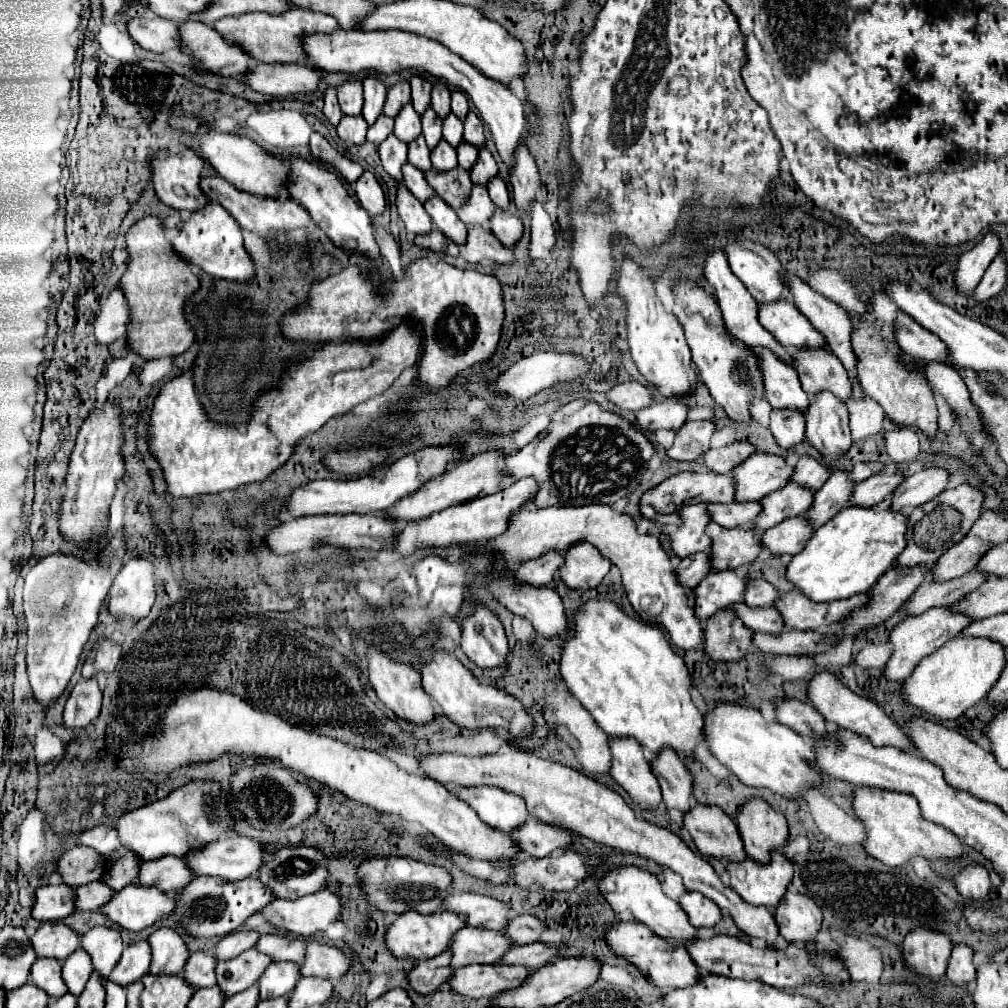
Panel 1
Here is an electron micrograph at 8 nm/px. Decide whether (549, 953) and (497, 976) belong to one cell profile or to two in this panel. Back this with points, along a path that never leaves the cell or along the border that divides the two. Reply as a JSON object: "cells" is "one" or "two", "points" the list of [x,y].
{"cells":"two","points":[[493,964],[502,965],[503,967],[506,967],[507,965],[523,966],[529,968],[529,971]]}

